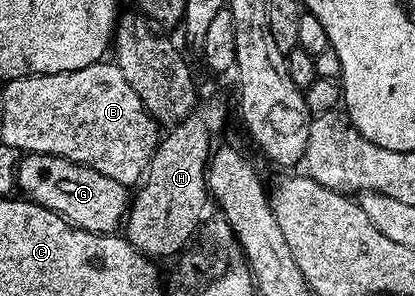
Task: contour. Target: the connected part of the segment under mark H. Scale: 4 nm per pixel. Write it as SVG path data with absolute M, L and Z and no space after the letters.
M220 99L197 102L192 112L171 128L156 145L144 178L130 199L126 216L126 238L143 255L172 255L188 243L200 223L204 206L209 206L208 160L212 157L216 134L228 119L228 107Z

